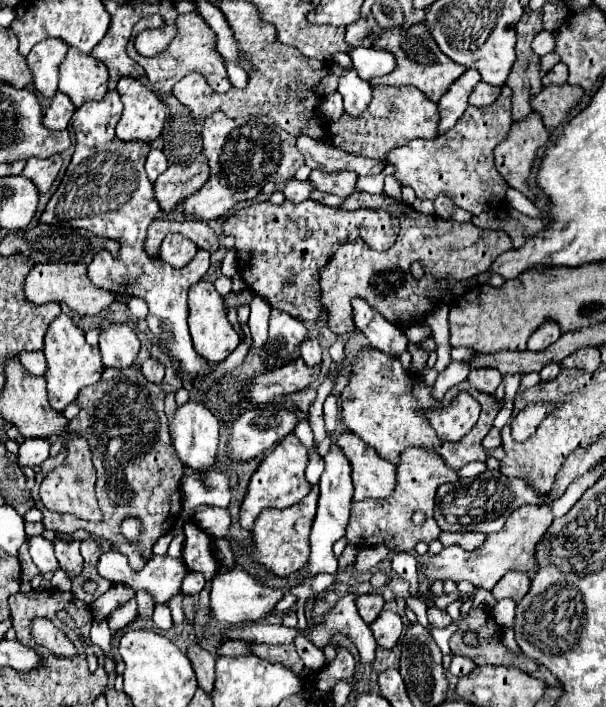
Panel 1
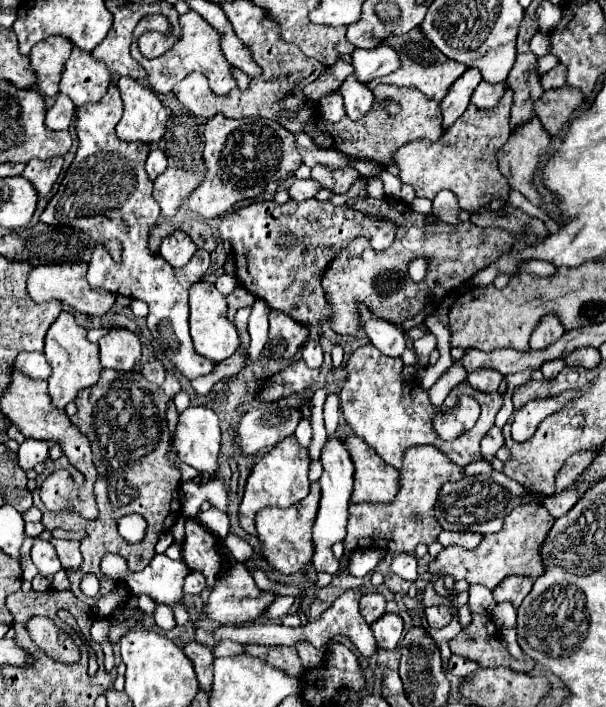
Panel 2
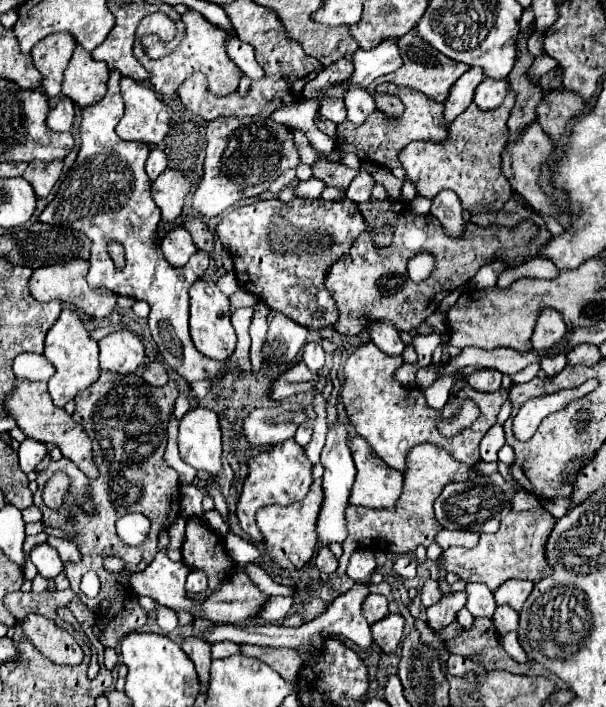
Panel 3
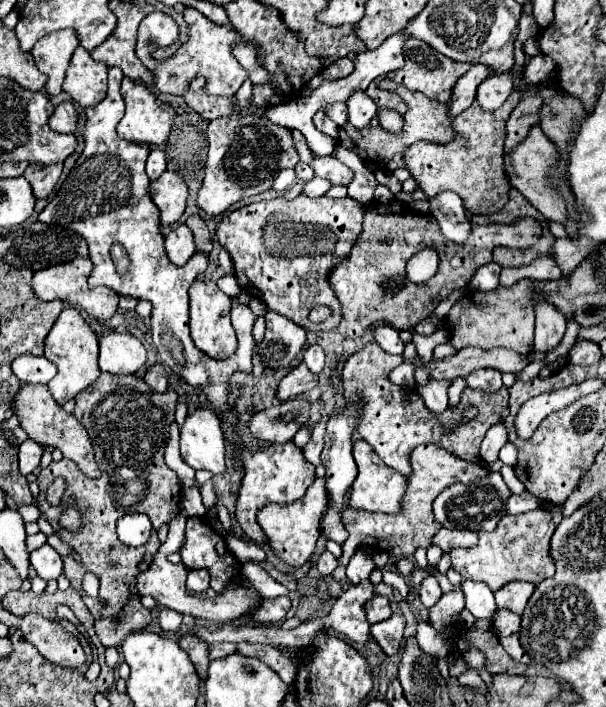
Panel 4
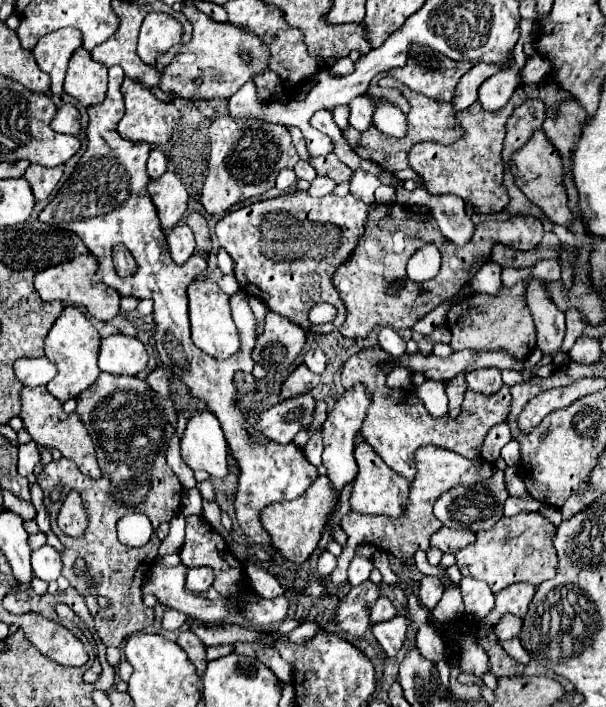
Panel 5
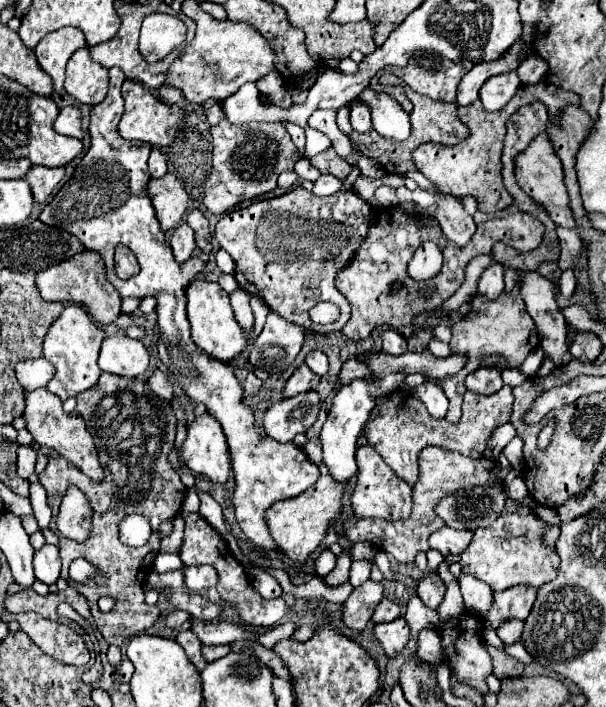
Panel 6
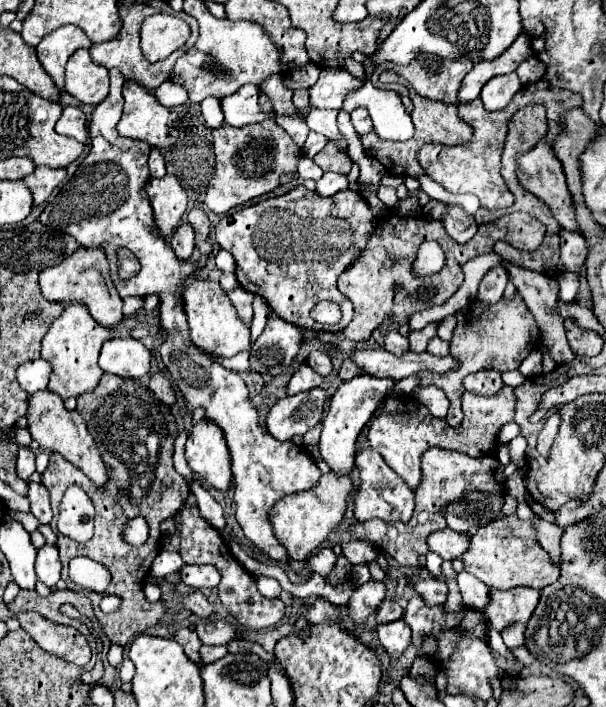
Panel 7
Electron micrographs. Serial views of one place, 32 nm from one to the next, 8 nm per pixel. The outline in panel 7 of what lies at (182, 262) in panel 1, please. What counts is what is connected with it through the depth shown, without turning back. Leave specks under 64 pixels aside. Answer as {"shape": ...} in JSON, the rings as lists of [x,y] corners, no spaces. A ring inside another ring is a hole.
{"shape":[[[186,222],[180,224],[170,236],[170,246],[180,260],[188,260],[194,252],[194,230],[192,230],[192,226]]]}

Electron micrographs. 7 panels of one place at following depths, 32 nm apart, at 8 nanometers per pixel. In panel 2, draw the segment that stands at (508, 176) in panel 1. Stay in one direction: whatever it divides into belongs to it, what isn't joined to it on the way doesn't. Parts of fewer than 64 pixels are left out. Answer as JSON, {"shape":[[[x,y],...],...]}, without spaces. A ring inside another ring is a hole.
{"shape":[[[532,118],[530,122],[526,122],[524,126],[520,126],[510,138],[508,142],[502,146],[502,150],[498,152],[498,168],[504,174],[504,178],[510,182],[512,190],[518,190],[522,196],[526,196],[536,208],[542,206],[542,196],[534,186],[534,172],[538,168],[538,162],[544,154],[548,154],[550,148],[550,136],[548,132],[542,128],[538,118]]]}

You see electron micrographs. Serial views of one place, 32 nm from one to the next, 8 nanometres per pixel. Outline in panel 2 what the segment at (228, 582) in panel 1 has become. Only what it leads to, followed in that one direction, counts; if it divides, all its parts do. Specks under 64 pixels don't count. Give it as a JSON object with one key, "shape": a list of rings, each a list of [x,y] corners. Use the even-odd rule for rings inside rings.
{"shape":[[[234,564],[216,582],[216,586],[210,594],[210,600],[206,604],[206,616],[210,620],[220,622],[220,624],[242,624],[242,622],[248,622],[248,620],[256,620],[272,604],[272,600],[274,600],[274,596],[268,594],[268,592],[262,592],[256,586],[256,582],[252,580],[252,576],[244,568],[244,564]]]}

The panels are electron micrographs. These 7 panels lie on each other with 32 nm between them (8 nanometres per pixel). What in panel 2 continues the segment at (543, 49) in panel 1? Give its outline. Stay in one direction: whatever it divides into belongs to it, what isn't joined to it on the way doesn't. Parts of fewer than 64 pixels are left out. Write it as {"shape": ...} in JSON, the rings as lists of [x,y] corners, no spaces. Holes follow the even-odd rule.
{"shape":[[[536,32],[534,38],[530,40],[530,50],[536,54],[536,56],[544,56],[548,54],[548,34],[542,34],[542,32]]]}

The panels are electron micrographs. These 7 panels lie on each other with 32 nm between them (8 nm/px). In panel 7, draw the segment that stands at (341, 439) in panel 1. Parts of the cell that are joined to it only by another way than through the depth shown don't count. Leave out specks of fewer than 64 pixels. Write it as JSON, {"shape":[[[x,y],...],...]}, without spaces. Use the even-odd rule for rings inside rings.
{"shape":[[[370,448],[356,454],[356,466],[360,470],[360,488],[354,496],[354,516],[358,522],[384,520],[384,522],[408,522],[414,510],[414,492],[398,478],[394,470],[382,460],[382,456]]]}

